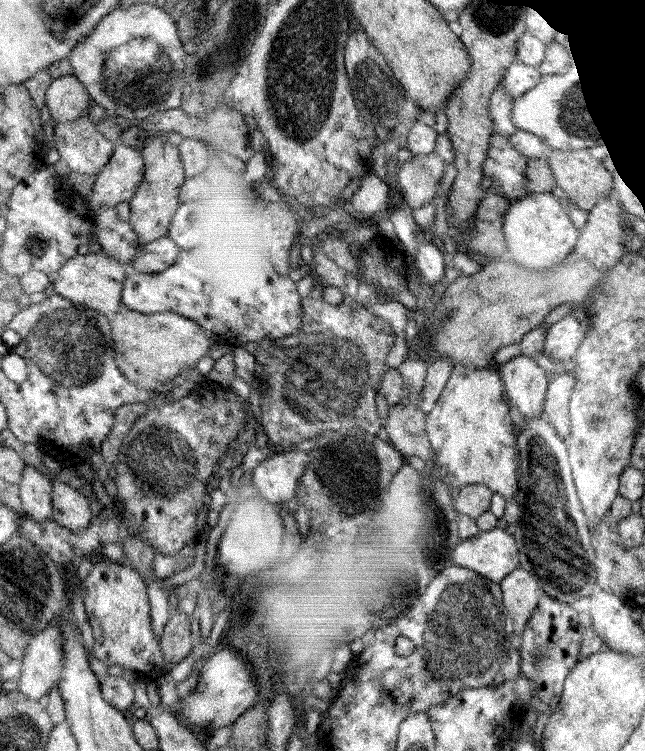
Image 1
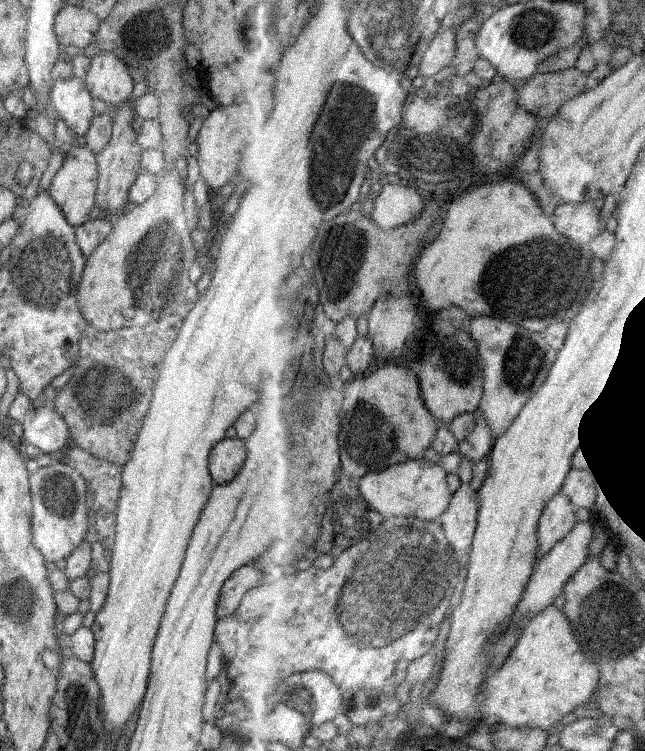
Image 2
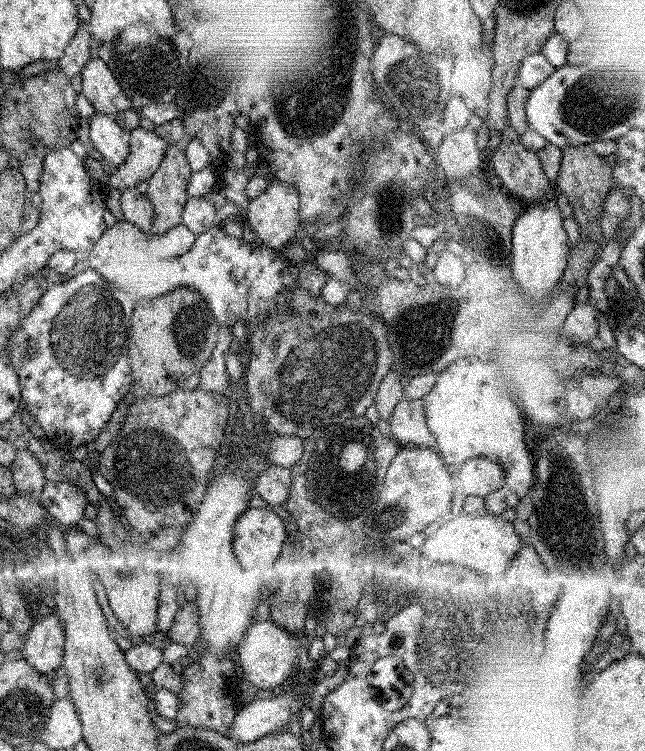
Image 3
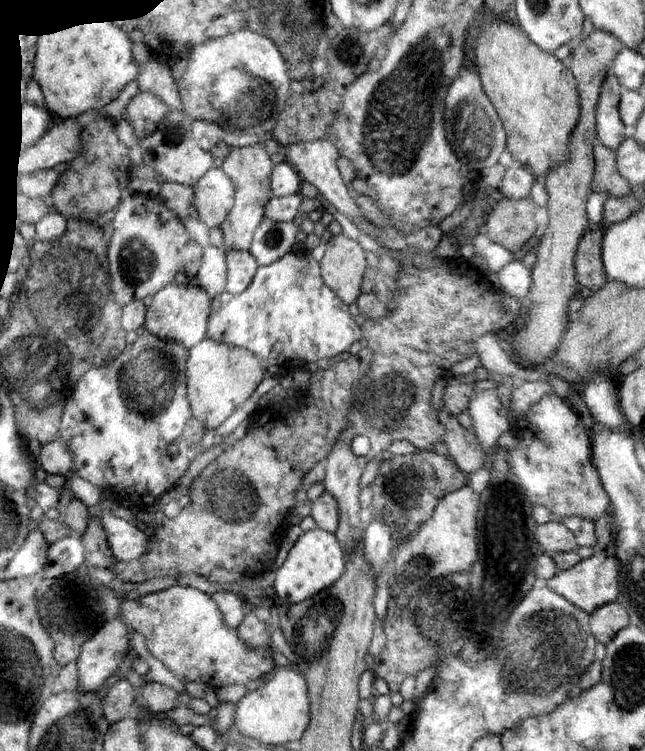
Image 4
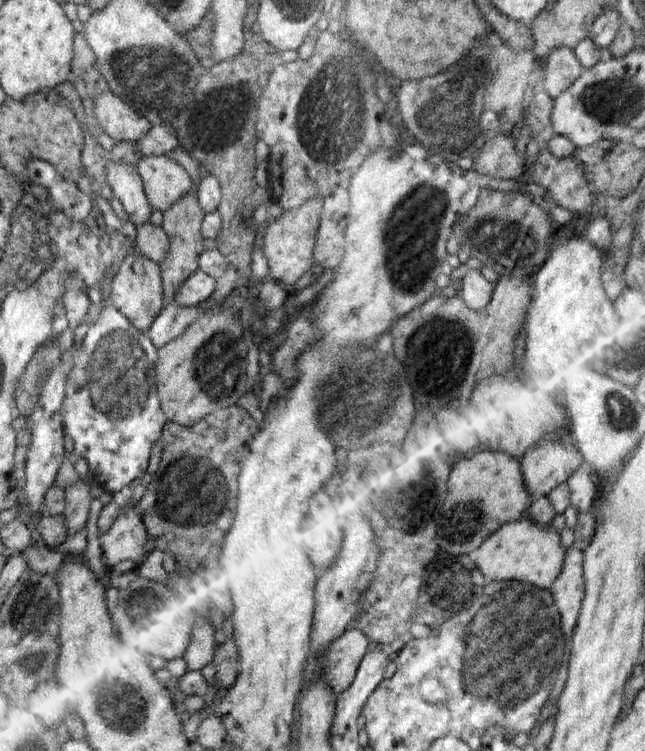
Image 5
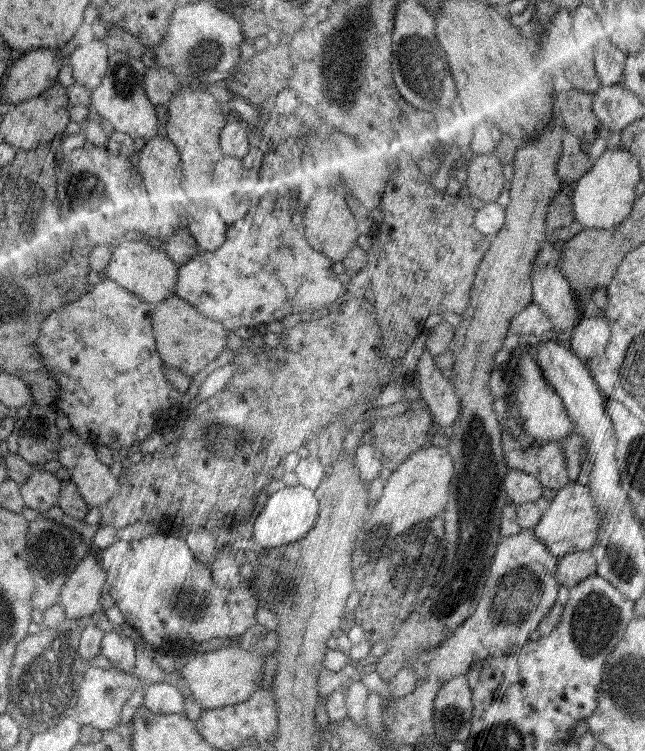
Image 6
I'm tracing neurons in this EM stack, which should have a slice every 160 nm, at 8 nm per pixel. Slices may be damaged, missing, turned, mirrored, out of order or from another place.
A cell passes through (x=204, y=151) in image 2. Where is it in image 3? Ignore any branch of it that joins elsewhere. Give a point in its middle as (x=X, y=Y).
(x=272, y=215)

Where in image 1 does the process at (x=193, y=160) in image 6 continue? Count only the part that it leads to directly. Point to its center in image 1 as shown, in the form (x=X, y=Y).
(x=155, y=204)

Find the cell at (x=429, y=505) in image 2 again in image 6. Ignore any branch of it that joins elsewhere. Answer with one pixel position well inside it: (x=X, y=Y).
(x=572, y=524)

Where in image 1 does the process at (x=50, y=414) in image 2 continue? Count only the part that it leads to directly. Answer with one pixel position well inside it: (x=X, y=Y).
(x=69, y=507)

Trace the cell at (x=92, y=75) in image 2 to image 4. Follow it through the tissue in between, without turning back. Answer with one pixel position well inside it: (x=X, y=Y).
(x=214, y=195)

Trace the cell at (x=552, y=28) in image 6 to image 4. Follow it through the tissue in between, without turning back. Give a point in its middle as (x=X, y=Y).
(x=611, y=131)

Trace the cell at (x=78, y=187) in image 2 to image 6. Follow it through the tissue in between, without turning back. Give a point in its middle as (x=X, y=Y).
(x=151, y=274)

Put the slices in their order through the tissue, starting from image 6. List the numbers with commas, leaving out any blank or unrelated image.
6, 4, 1, 3, 5, 2

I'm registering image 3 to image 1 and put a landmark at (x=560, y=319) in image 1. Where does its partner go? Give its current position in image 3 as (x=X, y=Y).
(x=563, y=320)

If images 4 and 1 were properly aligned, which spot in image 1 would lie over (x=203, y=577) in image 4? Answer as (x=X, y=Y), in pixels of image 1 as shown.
(x=142, y=551)

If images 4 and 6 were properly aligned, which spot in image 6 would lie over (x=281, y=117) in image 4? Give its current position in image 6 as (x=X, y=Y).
(x=220, y=75)

